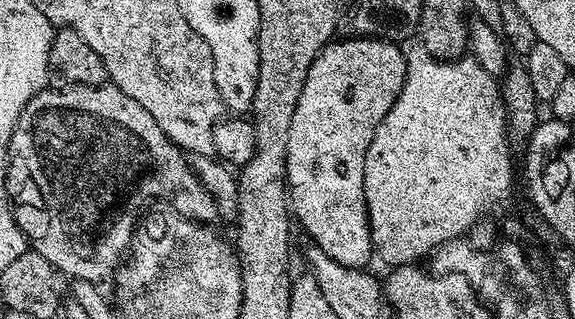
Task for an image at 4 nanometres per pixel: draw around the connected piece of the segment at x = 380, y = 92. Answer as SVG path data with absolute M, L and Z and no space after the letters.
M351 37L348 39L334 39L322 49L319 56L313 60L307 71L307 79L303 83L303 92L299 95L299 103L295 103L295 115L291 115L291 131L287 135L287 159L285 160L285 183L289 190L289 203L292 216L305 228L305 233L310 237L312 244L321 248L336 261L346 265L347 268L361 269L368 259L369 253L374 252L373 240L369 234L369 212L363 191L363 163L367 159L367 147L371 147L371 139L375 139L375 131L379 123L391 111L399 91L403 91L403 83L407 75L405 62L405 49L400 44L391 41L381 41L378 37Z

